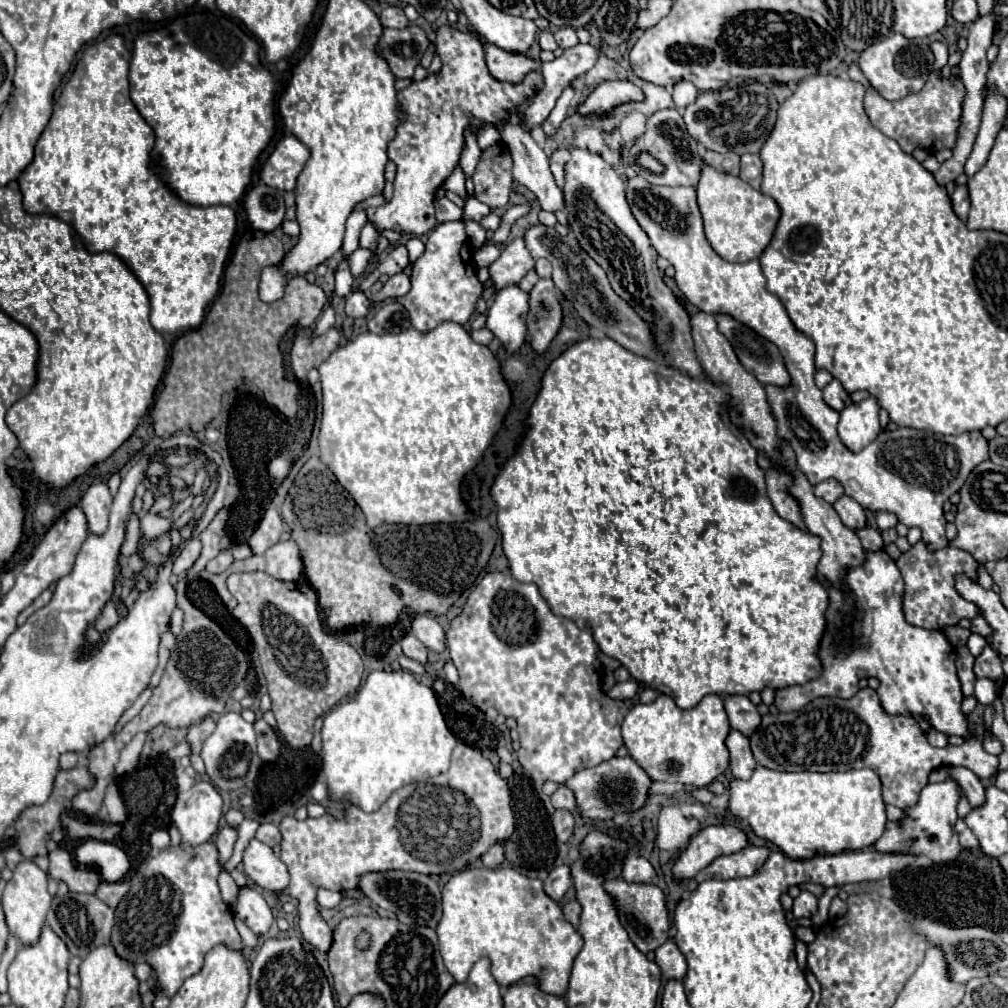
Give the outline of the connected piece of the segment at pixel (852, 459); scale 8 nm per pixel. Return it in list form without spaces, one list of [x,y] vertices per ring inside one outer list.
[[[634,176],[628,180],[626,196],[634,218],[652,240],[656,252],[674,266],[674,280],[688,302],[708,314],[730,314],[778,346],[790,374],[790,384],[764,386],[766,400],[776,420],[778,436],[792,446],[796,464],[808,482],[816,486],[822,480],[836,478],[846,494],[862,508],[870,512],[894,512],[908,528],[918,526],[922,530],[922,540],[926,540],[932,550],[948,546],[942,504],[950,494],[962,488],[968,472],[972,472],[976,464],[988,460],[988,440],[980,432],[942,436],[928,430],[896,428],[892,432],[884,430],[882,442],[874,440],[860,452],[848,450],[836,432],[840,414],[822,400],[822,390],[814,384],[814,342],[794,326],[778,296],[766,290],[758,260],[734,264],[722,260],[712,250],[704,236],[696,188],[654,186],[642,176]]]

